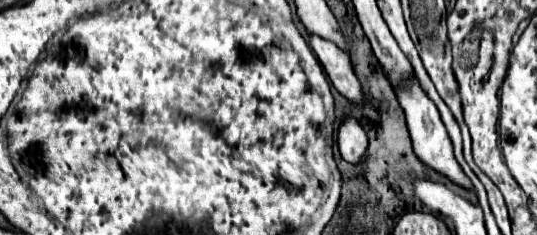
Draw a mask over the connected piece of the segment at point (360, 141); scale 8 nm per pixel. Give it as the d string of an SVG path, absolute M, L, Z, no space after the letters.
M352 115L346 117L338 131L338 147L342 159L346 159L348 163L360 163L368 149L368 137Z

